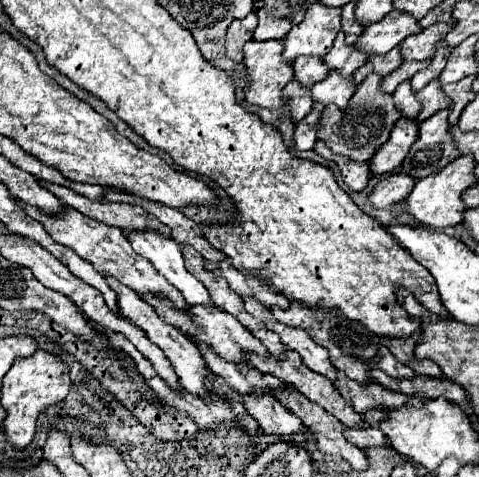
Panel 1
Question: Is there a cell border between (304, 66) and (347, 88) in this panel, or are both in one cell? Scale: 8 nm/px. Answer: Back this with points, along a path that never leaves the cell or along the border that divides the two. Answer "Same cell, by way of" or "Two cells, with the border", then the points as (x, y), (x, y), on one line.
Two cells, with the border (310, 88), (313, 85), (315, 85), (315, 83), (318, 83), (319, 81), (322, 81), (325, 77), (327, 77), (327, 75), (330, 73), (330, 70)

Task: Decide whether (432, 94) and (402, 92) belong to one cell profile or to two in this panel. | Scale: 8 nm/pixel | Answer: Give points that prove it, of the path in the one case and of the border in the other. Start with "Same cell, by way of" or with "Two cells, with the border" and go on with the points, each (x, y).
Two cells, with the border (415, 92), (415, 97), (417, 98), (417, 101), (419, 101), (420, 106), (422, 106), (422, 109), (420, 110), (419, 115), (417, 115), (416, 120)

